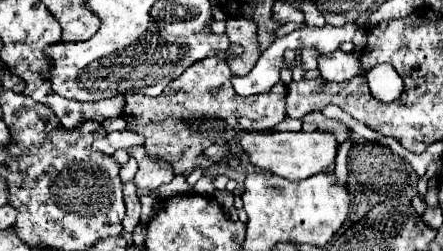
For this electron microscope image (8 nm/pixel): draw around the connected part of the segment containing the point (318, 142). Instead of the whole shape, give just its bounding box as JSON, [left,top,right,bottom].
[240,131,338,181]

